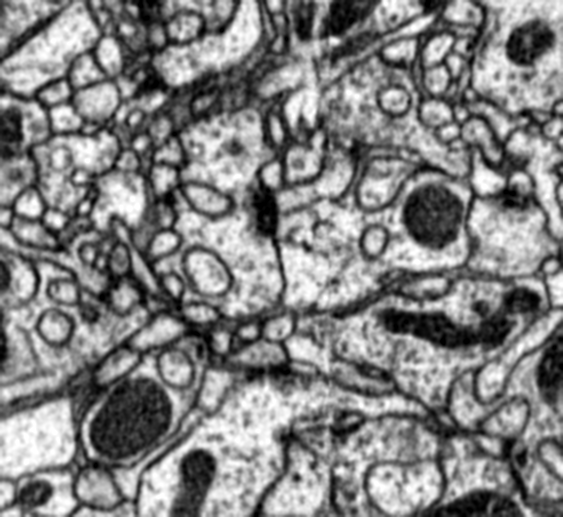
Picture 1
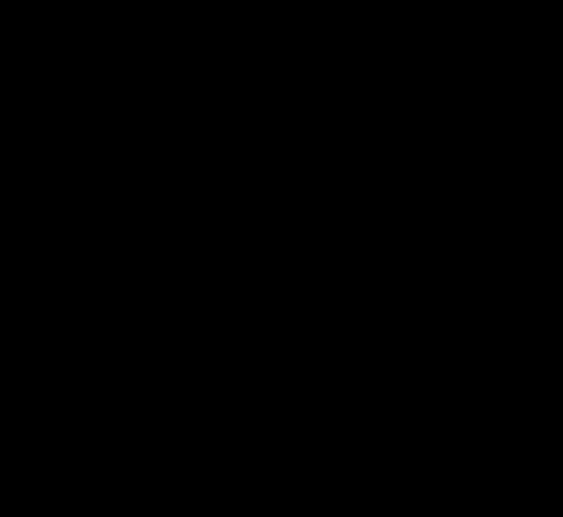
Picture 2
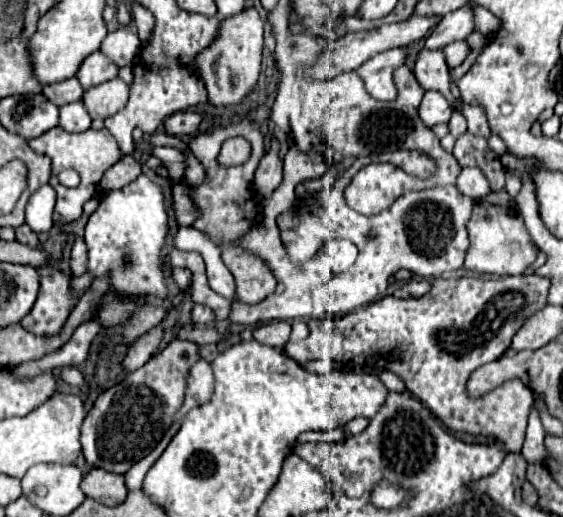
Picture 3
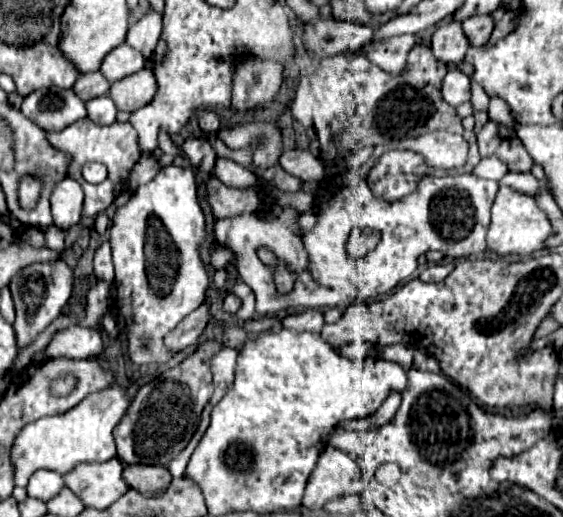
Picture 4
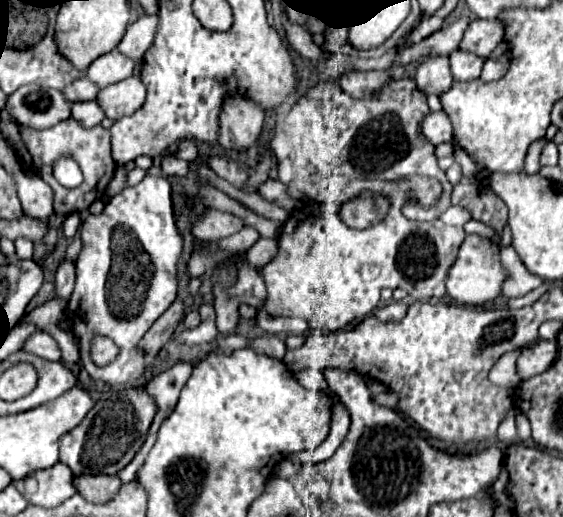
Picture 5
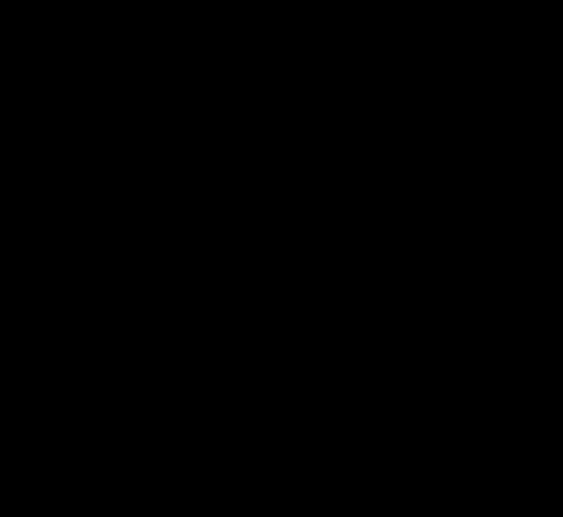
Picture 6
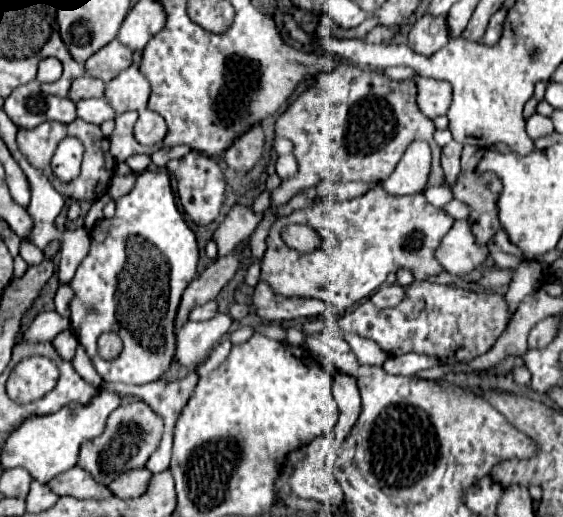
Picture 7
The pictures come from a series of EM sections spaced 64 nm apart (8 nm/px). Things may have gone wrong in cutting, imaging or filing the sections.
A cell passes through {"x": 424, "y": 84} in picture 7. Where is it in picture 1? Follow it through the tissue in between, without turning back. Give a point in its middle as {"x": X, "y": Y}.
{"x": 435, "y": 113}

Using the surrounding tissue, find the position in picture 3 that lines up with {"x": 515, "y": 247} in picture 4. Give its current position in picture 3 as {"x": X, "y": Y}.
{"x": 487, "y": 267}

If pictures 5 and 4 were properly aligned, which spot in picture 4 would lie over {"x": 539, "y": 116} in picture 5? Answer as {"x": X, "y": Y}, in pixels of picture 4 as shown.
{"x": 556, "y": 63}

